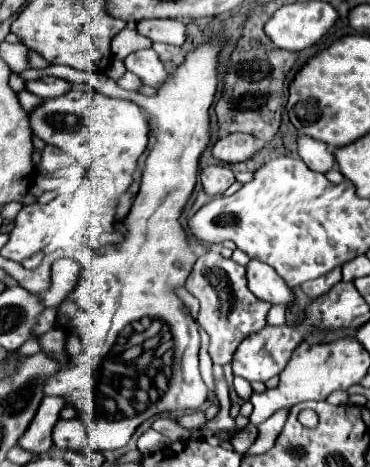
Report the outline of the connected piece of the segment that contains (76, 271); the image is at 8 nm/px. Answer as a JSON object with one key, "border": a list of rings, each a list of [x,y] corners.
{"border":[[[56,262],[56,264],[52,264],[50,286],[36,296],[40,296],[40,300],[44,300],[46,308],[56,306],[76,286],[78,276],[80,276],[80,266],[76,262]]]}

